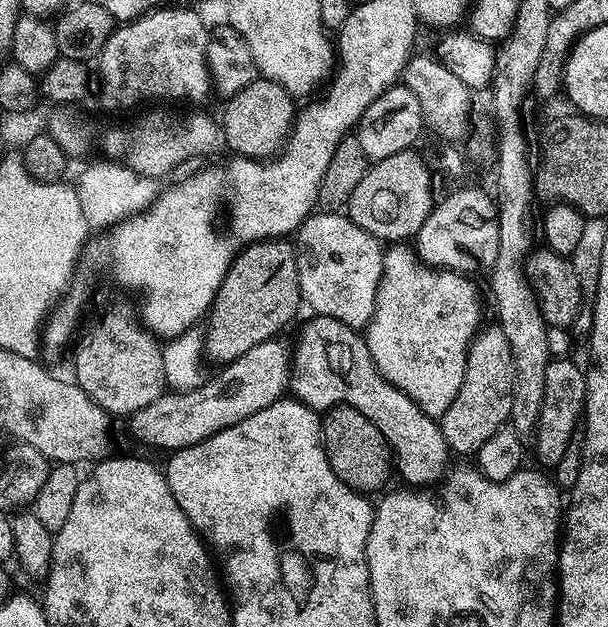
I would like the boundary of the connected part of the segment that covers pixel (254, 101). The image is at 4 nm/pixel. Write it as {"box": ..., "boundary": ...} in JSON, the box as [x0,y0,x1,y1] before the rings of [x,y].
{"box":[221,76,297,159],"boundary":[[[260,76],[253,83],[249,83],[249,87],[241,87],[241,91],[237,91],[237,95],[226,98],[225,104],[227,106],[223,109],[223,115],[221,114],[221,124],[226,148],[231,148],[232,154],[252,159],[270,158],[286,142],[297,112],[296,102],[291,94],[285,91],[285,87],[273,83],[264,76]]]}

